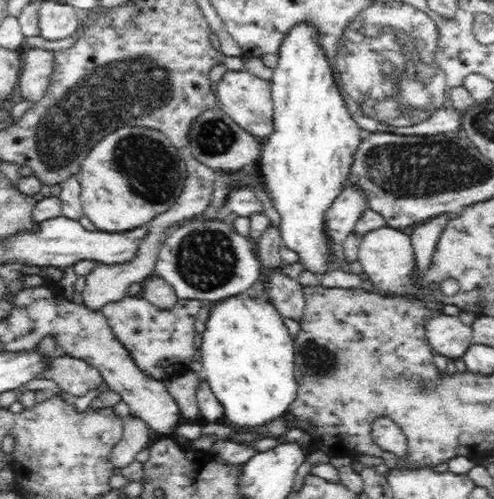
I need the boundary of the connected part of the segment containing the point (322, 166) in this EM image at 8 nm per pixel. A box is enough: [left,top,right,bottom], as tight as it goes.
[257,21,361,275]

